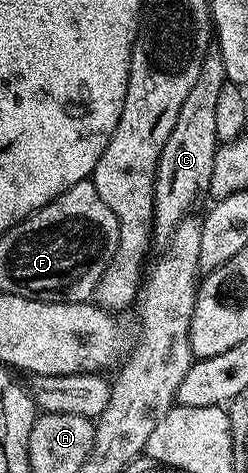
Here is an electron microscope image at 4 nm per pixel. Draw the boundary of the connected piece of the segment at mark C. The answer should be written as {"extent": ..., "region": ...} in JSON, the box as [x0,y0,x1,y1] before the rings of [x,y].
{"extent":[153,53,226,246],"region":[[[206,53],[199,67],[199,79],[195,79],[195,87],[191,87],[186,101],[183,102],[179,119],[175,119],[175,127],[171,135],[167,135],[167,143],[163,143],[163,151],[159,155],[153,196],[153,240],[158,246],[168,245],[179,223],[196,210],[193,208],[201,197],[201,185],[203,189],[209,184],[219,146],[215,135],[215,110],[219,91],[226,83],[220,53]]]}

